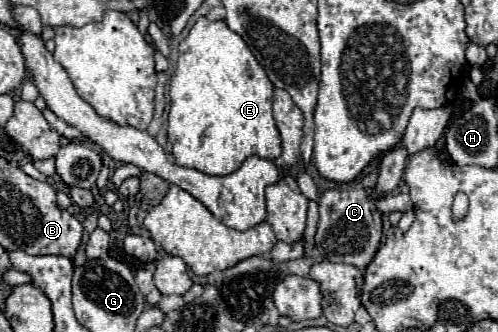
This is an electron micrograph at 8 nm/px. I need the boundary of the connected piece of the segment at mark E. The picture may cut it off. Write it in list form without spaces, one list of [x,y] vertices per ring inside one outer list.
[[[205,17],[197,19],[197,23],[193,25],[193,29],[189,31],[189,35],[179,43],[179,59],[177,59],[177,67],[175,67],[175,73],[171,77],[171,87],[169,87],[169,99],[171,99],[171,111],[169,111],[169,129],[167,129],[167,135],[169,135],[169,141],[173,143],[173,157],[175,157],[175,163],[177,165],[183,165],[183,167],[191,167],[191,169],[197,169],[201,173],[207,173],[207,175],[229,175],[233,171],[237,171],[241,167],[241,163],[251,157],[251,155],[259,155],[263,159],[269,159],[273,161],[275,157],[281,155],[281,137],[279,137],[279,131],[277,131],[277,125],[275,125],[275,119],[271,115],[271,103],[273,103],[273,83],[269,81],[269,77],[265,75],[263,67],[257,63],[257,59],[253,57],[253,53],[249,51],[249,47],[245,45],[245,41],[227,27],[225,21],[209,21]]]

